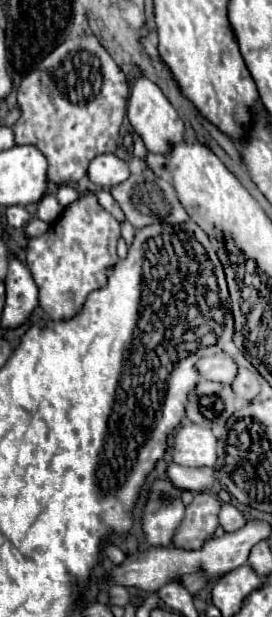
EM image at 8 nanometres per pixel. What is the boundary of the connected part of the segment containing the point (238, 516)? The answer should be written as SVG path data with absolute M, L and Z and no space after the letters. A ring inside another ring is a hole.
M223 504L221 514L219 514L219 524L223 526L225 532L235 532L235 530L243 528L247 524L247 520L239 508L235 508L233 504Z

